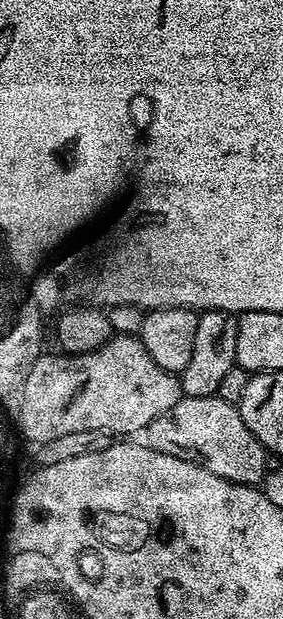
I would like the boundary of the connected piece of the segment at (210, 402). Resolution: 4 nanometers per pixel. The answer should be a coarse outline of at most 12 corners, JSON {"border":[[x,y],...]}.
{"border":[[182,395],[144,443],[233,484],[260,485],[267,453],[222,396]]}

